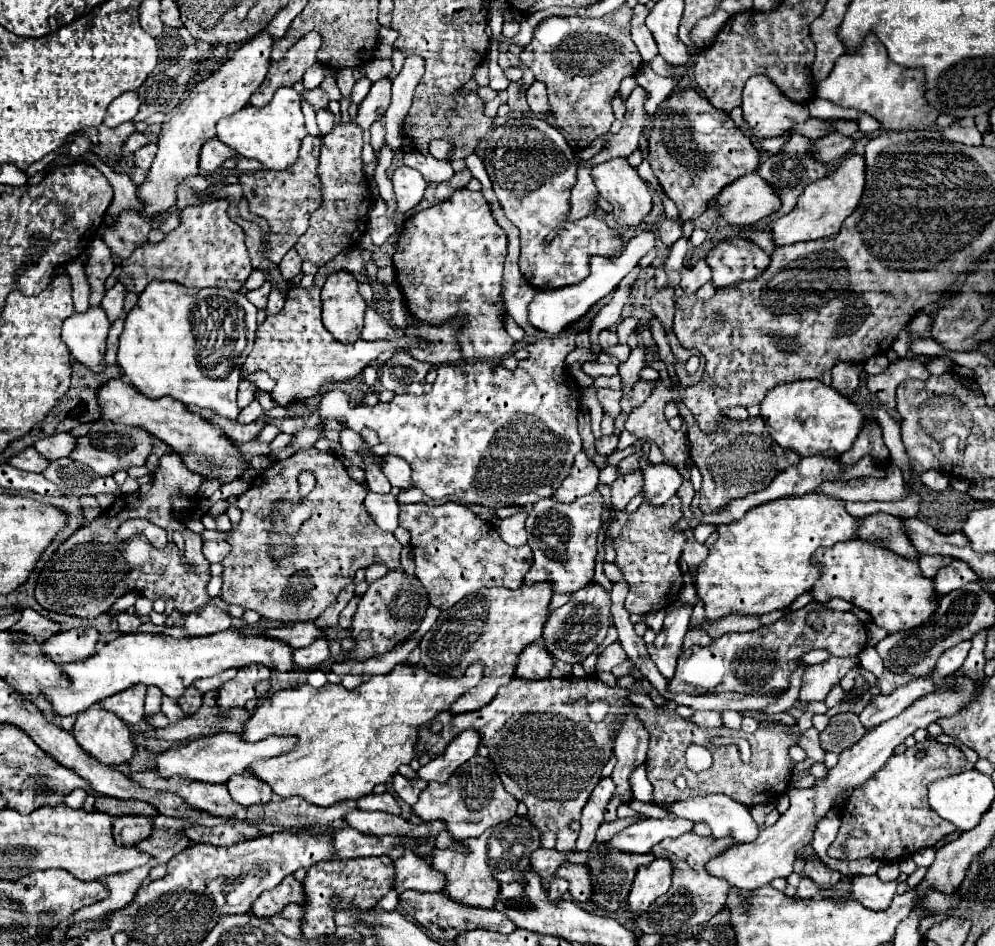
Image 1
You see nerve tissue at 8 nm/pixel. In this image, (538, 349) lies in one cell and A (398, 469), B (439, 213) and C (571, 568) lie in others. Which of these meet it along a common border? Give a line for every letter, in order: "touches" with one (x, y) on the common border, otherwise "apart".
A: touches (407, 463)
B: touches (480, 360)
C: touches (538, 499)

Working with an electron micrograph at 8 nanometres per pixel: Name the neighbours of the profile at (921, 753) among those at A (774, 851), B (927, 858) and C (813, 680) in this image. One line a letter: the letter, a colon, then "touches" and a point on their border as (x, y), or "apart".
A: touches (873, 774)
B: touches (921, 849)
C: apart

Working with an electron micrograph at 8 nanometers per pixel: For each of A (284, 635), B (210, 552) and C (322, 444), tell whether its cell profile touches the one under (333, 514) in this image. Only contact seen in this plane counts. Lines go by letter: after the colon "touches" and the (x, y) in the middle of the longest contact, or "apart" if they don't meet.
A: touches (300, 620)
B: touches (229, 550)
C: touches (324, 451)

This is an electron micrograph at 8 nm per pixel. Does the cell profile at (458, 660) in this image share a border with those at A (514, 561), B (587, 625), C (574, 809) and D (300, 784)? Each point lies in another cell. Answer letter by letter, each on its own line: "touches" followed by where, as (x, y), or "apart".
A: touches (480, 589)
B: touches (543, 626)
C: touches (484, 705)
D: touches (457, 677)

